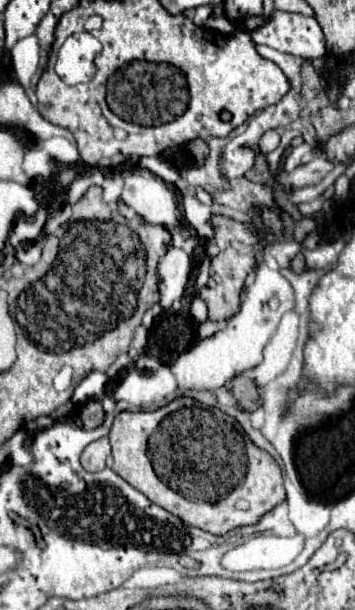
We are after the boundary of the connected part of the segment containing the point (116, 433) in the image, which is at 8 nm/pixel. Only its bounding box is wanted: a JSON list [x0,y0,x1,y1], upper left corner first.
[108,397,286,535]

